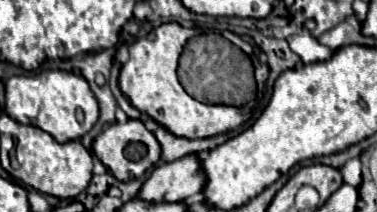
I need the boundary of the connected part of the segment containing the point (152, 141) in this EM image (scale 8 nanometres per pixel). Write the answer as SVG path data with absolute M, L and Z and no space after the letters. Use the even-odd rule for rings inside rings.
M128 119L126 123L112 123L108 129L104 129L94 139L92 149L94 149L94 155L120 181L128 181L128 179L134 179L134 177L142 177L160 159L160 143L158 143L158 139L154 137L154 133L150 133L144 127L142 121L136 121L136 119Z

